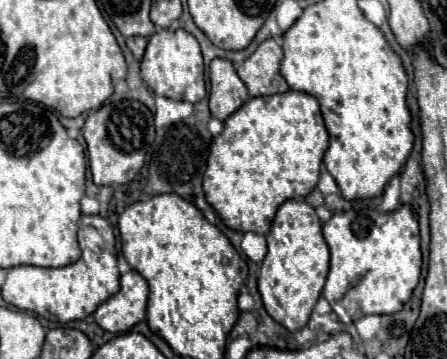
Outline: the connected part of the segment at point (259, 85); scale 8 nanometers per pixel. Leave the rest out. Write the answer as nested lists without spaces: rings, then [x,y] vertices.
[[[270,37],[270,39],[266,39],[266,41],[262,41],[262,43],[258,45],[258,49],[238,67],[238,77],[246,83],[250,97],[276,95],[276,93],[284,93],[284,91],[290,89],[288,83],[286,83],[286,81],[282,79],[282,75],[280,75],[280,69],[278,69],[280,59],[282,59],[282,47],[278,45],[276,39]]]

